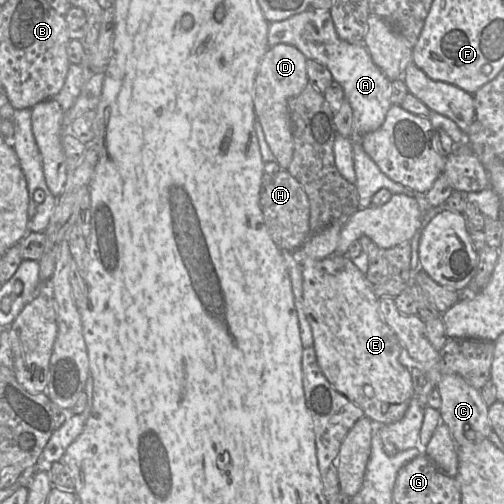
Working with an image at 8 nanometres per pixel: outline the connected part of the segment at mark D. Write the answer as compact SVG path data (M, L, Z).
M293 45L269 47L258 67L253 89L253 106L265 140L281 169L289 167L293 156L293 136L288 103L308 84L307 58Z

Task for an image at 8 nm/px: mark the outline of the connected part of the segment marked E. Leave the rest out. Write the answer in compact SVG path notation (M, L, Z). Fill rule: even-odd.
M338 253L320 261L301 260L302 306L312 328L317 362L332 387L359 406L374 424L390 424L403 418L413 396L411 370L399 362L403 349L395 332L379 312L379 298L355 263Z

